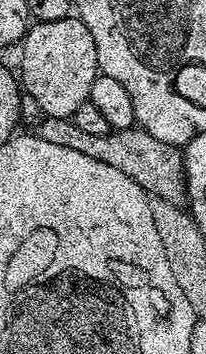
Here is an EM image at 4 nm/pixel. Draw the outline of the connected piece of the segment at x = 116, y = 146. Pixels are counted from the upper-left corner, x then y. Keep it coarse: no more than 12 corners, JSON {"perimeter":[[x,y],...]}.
{"perimeter":[[44,116],[32,132],[183,203],[183,151],[133,126],[89,135]]}

